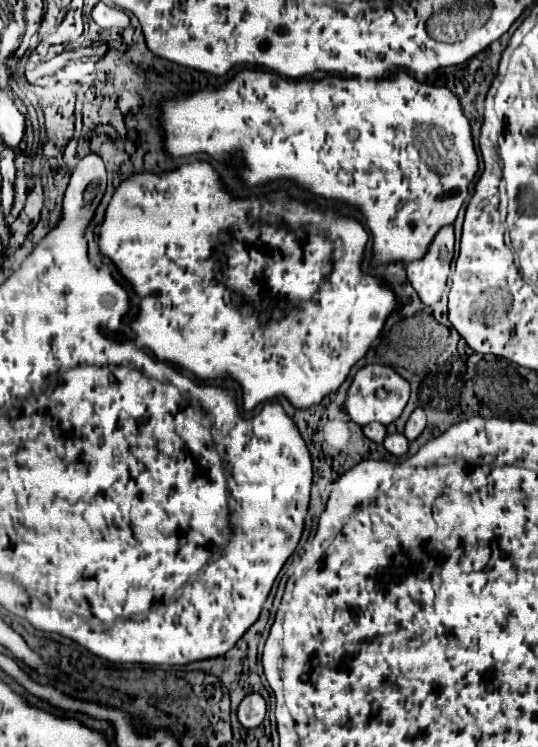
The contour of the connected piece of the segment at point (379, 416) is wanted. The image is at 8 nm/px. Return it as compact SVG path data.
M368 364L362 370L358 370L352 380L346 398L346 412L360 426L366 426L370 422L380 422L388 426L402 414L408 398L410 398L410 384L398 372L394 372L390 366Z

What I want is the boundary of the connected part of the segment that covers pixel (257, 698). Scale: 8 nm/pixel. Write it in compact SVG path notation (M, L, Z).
M248 694L238 708L238 720L244 728L256 728L266 716L266 702L260 694Z

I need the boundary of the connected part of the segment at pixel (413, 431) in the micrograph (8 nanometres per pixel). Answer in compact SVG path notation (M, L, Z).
M416 408L416 410L412 412L412 416L410 416L410 420L406 422L406 430L404 430L406 438L408 438L410 442L414 442L414 440L422 434L424 426L426 426L426 414L422 412L422 408Z

